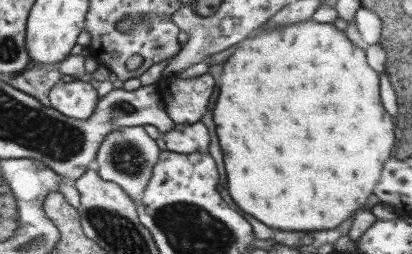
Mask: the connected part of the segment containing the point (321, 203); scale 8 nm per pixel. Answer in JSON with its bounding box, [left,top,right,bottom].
[212,19,396,232]

